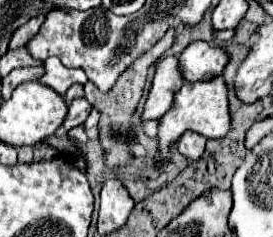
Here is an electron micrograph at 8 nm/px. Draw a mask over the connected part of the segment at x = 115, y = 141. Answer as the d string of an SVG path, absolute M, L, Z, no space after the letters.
M166 31L166 35L154 47L150 47L144 55L140 55L140 59L136 59L136 63L132 63L132 67L128 67L120 75L120 79L114 83L112 91L102 93L90 81L84 85L86 99L90 101L90 105L94 105L94 107L100 109L100 123L98 123L98 127L100 127L100 141L102 141L102 147L106 151L106 165L112 167L112 169L124 167L124 165L128 165L132 161L132 155L130 155L128 147L124 147L124 143L128 139L132 139L130 137L130 117L132 117L132 113L134 113L134 109L136 109L136 105L138 105L138 101L142 97L146 75L148 75L148 67L154 65L172 47L172 43L174 43L174 31Z

